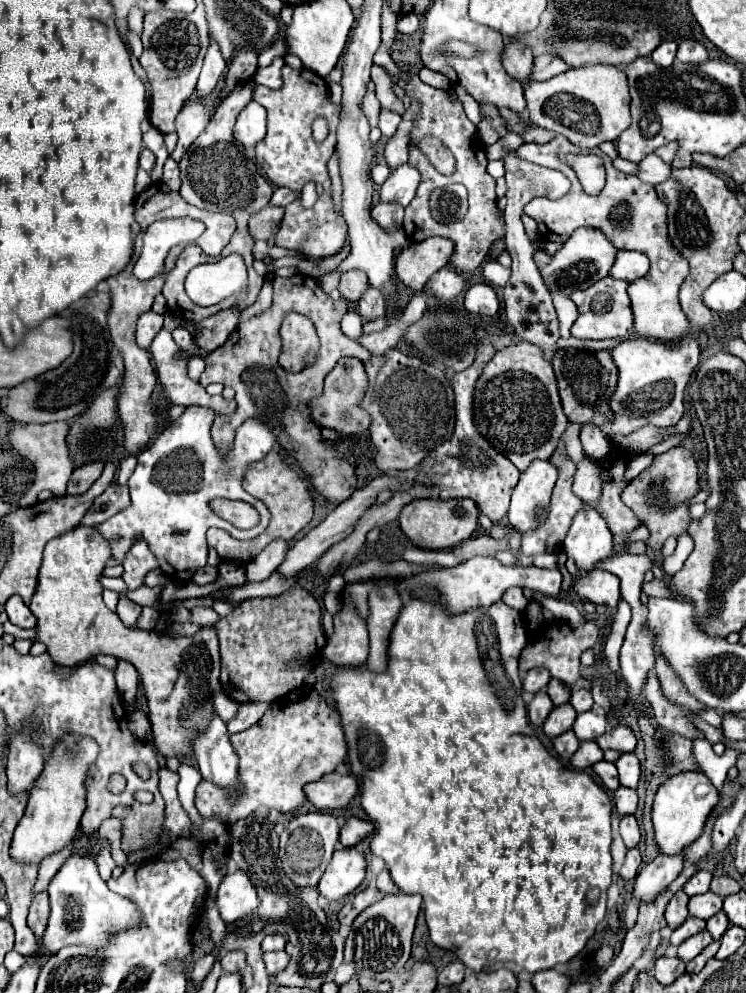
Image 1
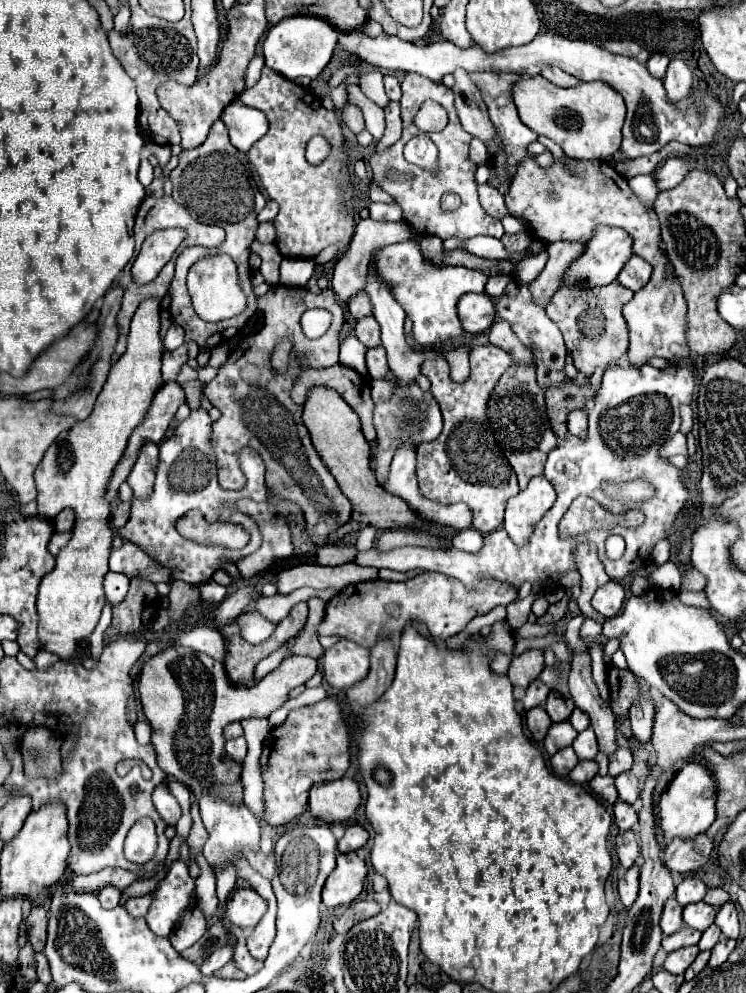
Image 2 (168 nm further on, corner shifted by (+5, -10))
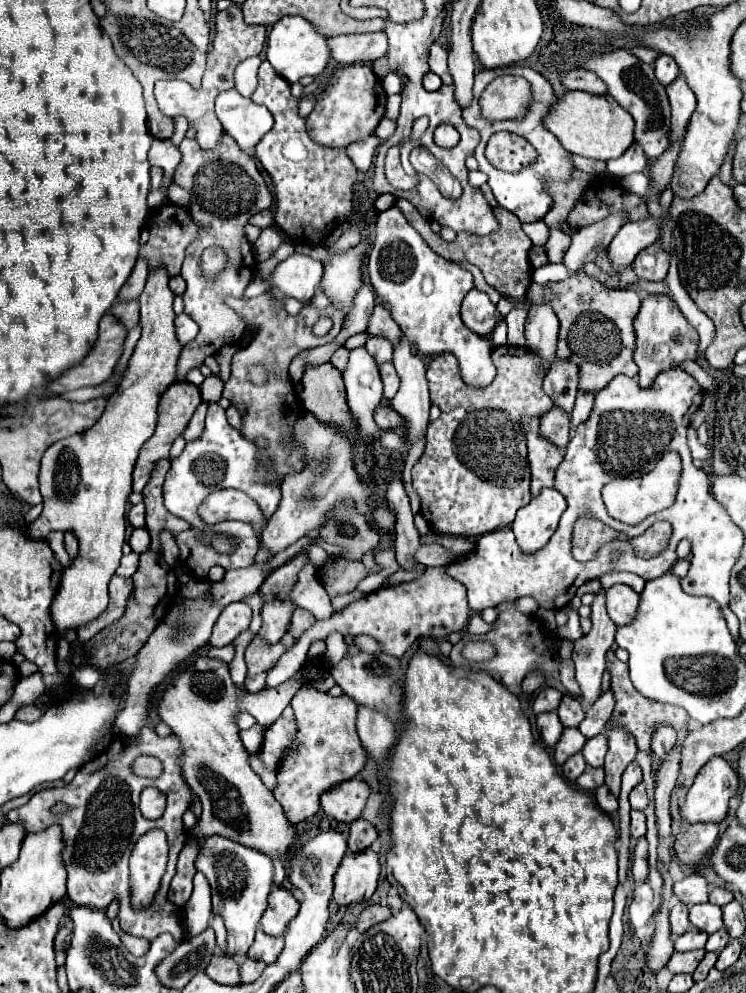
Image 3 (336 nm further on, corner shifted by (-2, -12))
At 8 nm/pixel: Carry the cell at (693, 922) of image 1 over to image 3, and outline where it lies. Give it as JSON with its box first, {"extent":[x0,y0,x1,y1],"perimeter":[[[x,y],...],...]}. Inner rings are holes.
{"extent":[674,928,708,952],"perimeter":[[[690,928],[690,930],[686,930],[680,938],[676,938],[674,948],[676,948],[676,952],[698,950],[698,948],[704,948],[706,940],[708,940],[708,934],[706,934],[706,932],[698,930],[698,928]]]}

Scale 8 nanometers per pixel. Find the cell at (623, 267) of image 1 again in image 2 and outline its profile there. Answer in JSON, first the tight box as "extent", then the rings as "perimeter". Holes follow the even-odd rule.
{"extent":[617,256,651,292],"perimeter":[[[631,256],[627,260],[627,264],[623,266],[623,270],[617,276],[617,282],[623,284],[625,288],[631,288],[633,292],[637,292],[641,286],[647,284],[647,280],[651,278],[651,266],[641,260],[639,256]]]}

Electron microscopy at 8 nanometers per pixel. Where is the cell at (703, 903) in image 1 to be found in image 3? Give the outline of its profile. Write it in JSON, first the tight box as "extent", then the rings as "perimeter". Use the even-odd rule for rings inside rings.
{"extent":[690,902,722,934],"perimeter":[[[710,902],[694,904],[690,906],[690,922],[708,934],[714,934],[722,928],[722,908]]]}

